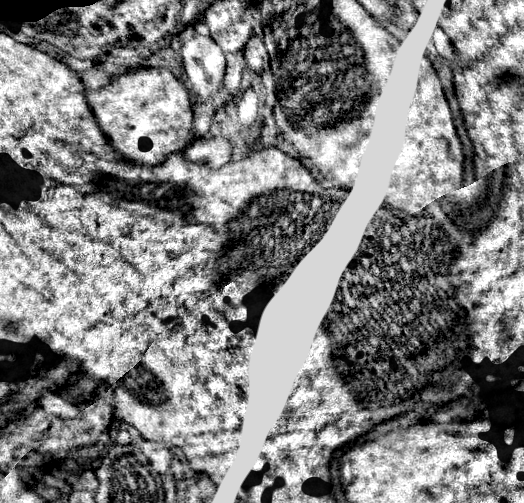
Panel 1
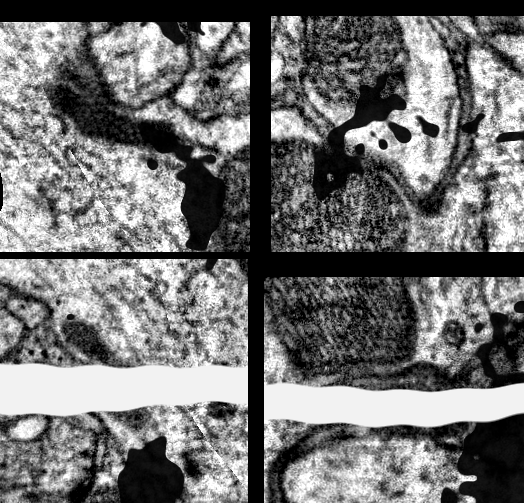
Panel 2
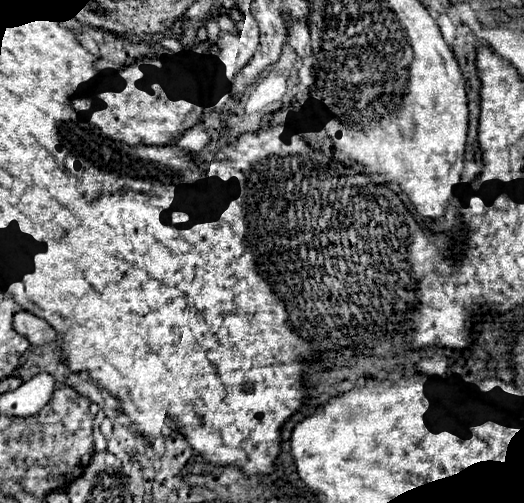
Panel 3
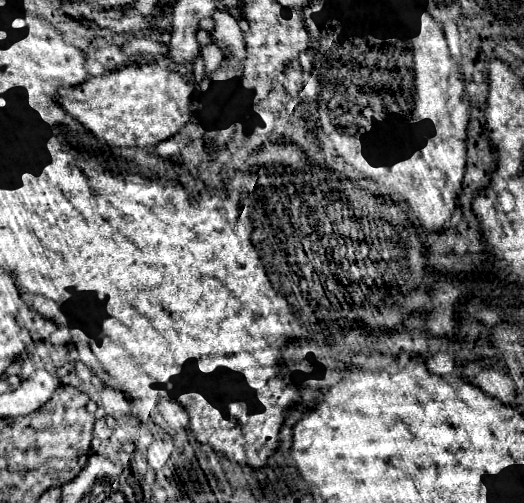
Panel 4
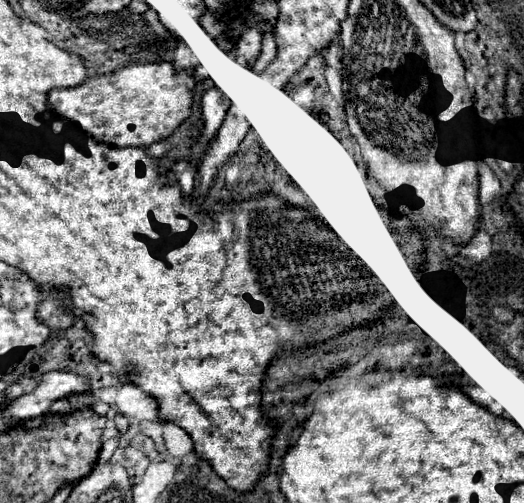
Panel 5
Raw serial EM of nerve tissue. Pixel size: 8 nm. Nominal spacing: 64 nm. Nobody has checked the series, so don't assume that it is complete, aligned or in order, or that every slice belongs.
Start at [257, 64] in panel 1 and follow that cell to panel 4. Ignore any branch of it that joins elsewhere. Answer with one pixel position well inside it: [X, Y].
[292, 82]

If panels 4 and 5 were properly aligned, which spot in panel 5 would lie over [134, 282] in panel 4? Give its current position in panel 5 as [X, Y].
[140, 285]

